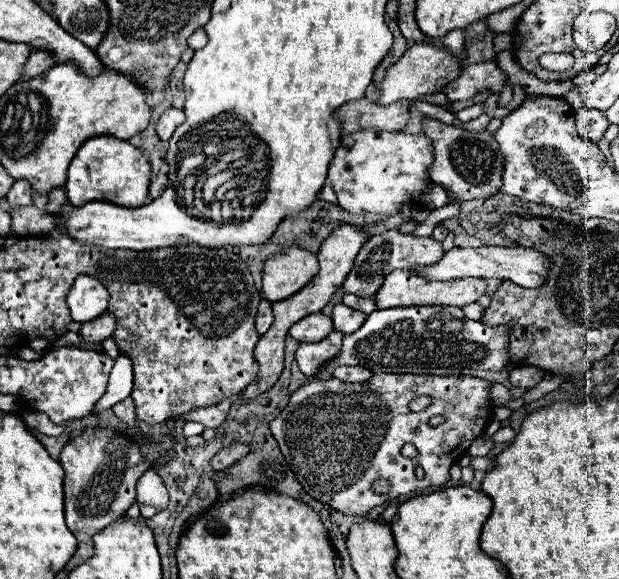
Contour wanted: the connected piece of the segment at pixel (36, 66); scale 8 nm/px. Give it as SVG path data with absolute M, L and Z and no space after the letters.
M32 49L32 55L26 63L26 73L24 79L32 79L36 75L42 75L46 69L54 65L54 53L46 53L46 49Z

